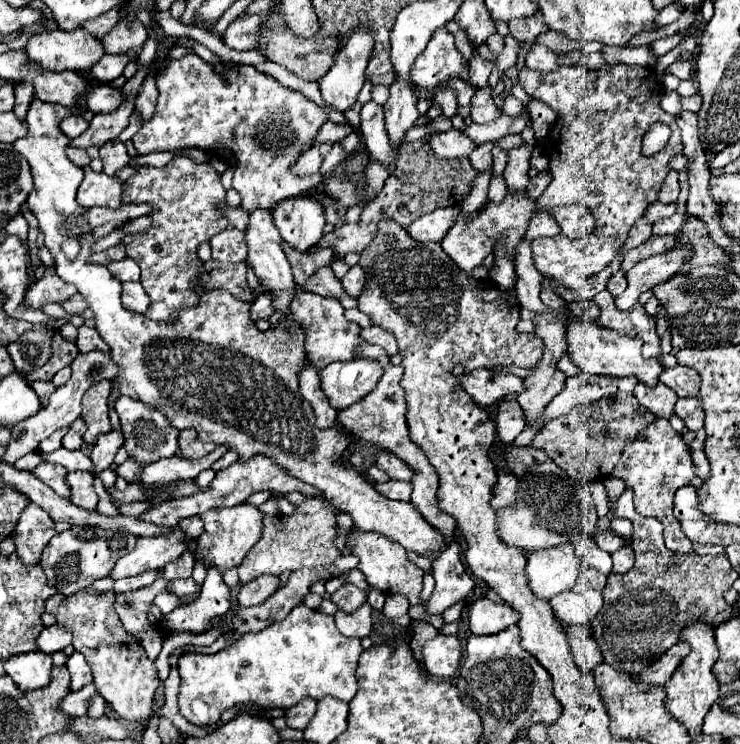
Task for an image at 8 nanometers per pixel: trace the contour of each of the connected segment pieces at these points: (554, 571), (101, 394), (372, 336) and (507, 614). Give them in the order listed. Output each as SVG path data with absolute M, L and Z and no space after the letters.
M572 544L528 552L526 576L536 596L550 600L556 594L570 590L580 574L580 560Z
M102 380L94 386L90 386L86 396L82 398L82 418L88 426L88 430L84 434L84 442L88 442L88 444L94 444L94 440L100 434L106 434L112 430L110 418L108 418L108 406L106 406L110 388L112 388L112 382Z
M368 326L368 328L362 328L360 332L360 338L368 344L378 344L386 350L388 356L394 356L398 352L398 346L396 346L396 338L392 336L392 332L386 332L384 328L380 326Z
M480 598L470 606L468 628L476 636L498 634L518 622L518 614L508 604L496 604L488 598Z

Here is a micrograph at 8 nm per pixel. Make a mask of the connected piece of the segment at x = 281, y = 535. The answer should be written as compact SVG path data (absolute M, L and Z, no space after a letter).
M306 498L298 512L292 516L264 516L264 532L262 538L248 550L242 564L238 566L240 580L246 584L262 574L280 576L282 572L296 572L300 568L314 566L330 566L342 552L336 546L336 512L334 508L320 498Z

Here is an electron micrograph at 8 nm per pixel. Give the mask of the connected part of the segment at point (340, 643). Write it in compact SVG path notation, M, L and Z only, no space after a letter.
M298 604L284 620L270 624L260 632L242 634L232 646L216 652L216 654L184 654L178 660L180 668L180 692L178 692L178 708L180 714L196 724L206 726L218 722L220 714L236 704L252 702L264 710L268 708L290 708L298 704L302 698L310 696L320 700L322 696L334 696L344 702L350 702L356 696L356 666L358 656L362 654L362 646L358 638L346 638L338 632L334 624L334 616L306 608Z

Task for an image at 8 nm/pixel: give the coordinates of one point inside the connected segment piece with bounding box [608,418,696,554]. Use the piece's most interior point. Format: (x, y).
(654, 466)

